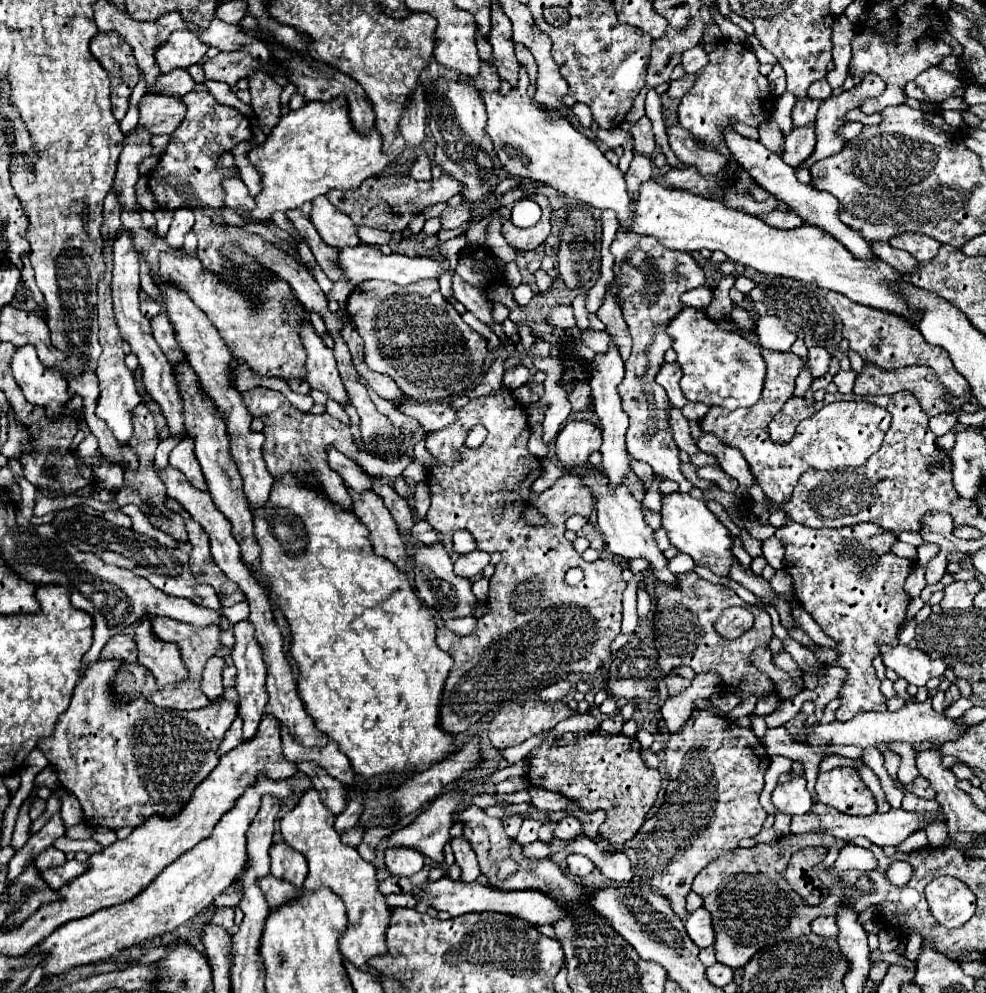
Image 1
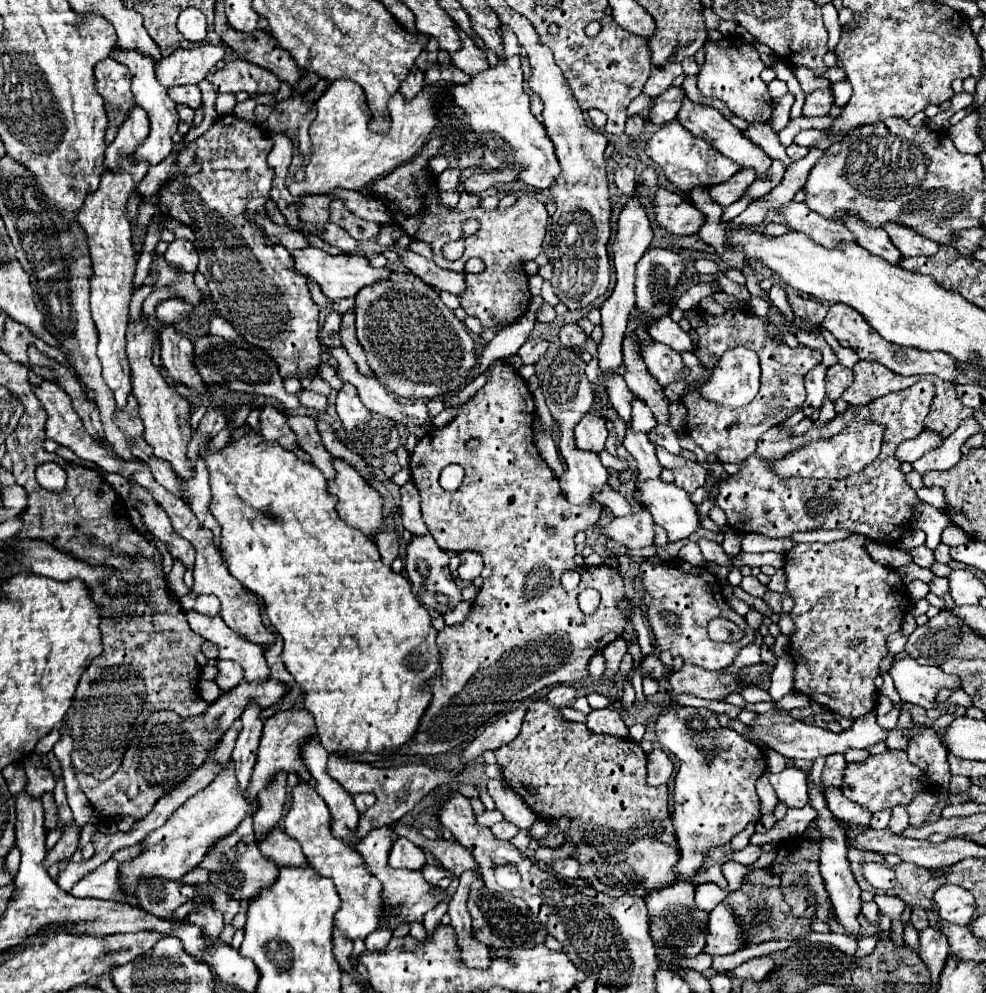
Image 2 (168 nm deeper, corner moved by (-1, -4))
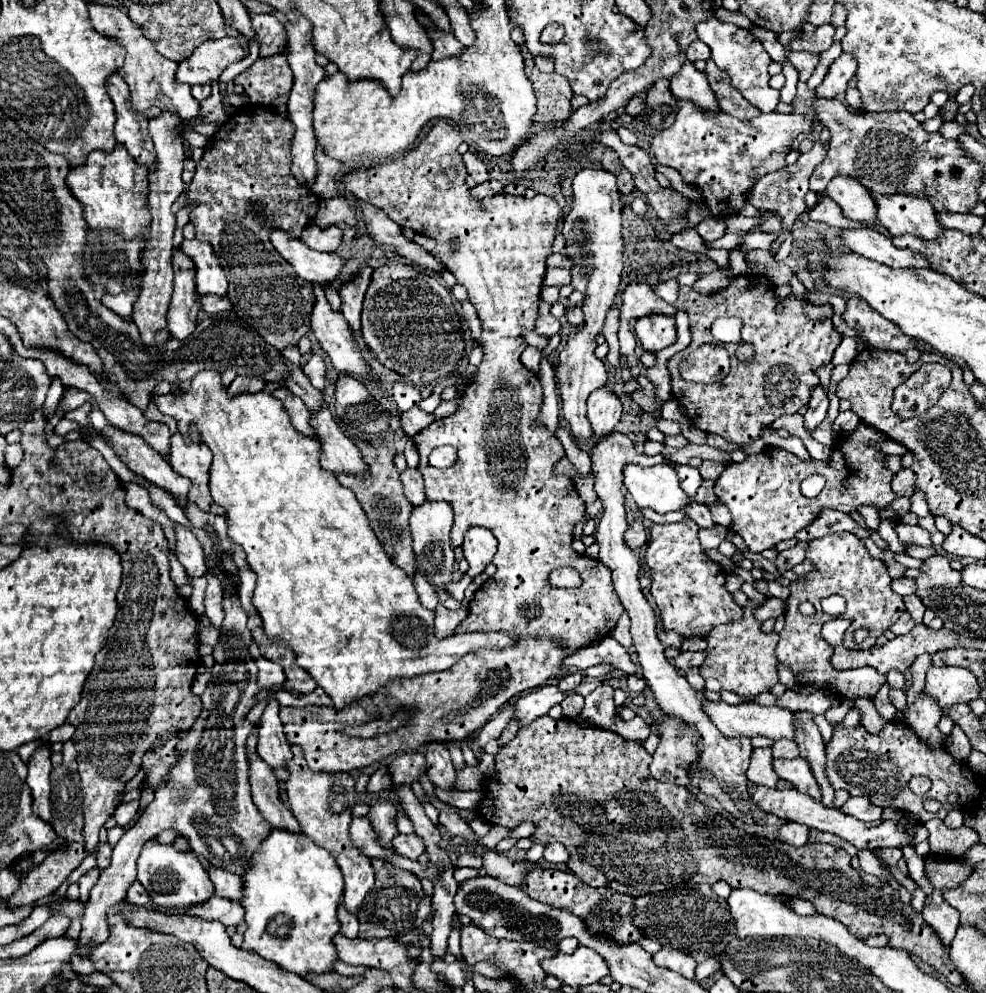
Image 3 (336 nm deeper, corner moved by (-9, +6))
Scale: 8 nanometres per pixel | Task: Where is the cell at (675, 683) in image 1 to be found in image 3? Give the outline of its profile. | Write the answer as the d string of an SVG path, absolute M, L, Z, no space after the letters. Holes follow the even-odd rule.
M749 599L744 606L742 620L720 624L706 636L708 658L700 666L702 678L718 678L722 690L730 690L746 698L754 698L762 692L768 692L768 688L778 682L778 674L776 674L778 660L774 654L778 644L778 634L776 632L764 634L760 630L760 622L754 618L756 608L758 604Z

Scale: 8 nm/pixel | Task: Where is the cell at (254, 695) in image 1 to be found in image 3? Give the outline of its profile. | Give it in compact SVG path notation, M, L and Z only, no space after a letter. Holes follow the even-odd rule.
M252 734L248 738L248 758L250 758L250 786L252 798L262 816L270 822L272 828L286 828L290 832L300 832L300 826L292 812L280 802L278 796L278 780L272 774L270 766L256 752L258 736Z

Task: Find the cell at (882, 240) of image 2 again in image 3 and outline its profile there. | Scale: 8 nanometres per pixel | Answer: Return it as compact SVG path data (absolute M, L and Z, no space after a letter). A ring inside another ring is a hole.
M836 176L834 180L830 180L830 184L826 186L826 192L822 196L828 196L830 200L834 200L842 208L846 218L878 226L878 220L874 216L876 204L874 204L870 192L866 188L862 188L862 184L858 184L858 180L854 180L850 176Z

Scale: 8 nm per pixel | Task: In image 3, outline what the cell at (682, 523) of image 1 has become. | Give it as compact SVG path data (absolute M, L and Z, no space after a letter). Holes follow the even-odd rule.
M626 464L624 486L640 508L652 508L660 514L684 510L688 504L688 496L680 488L680 480L674 468L668 464L652 468Z

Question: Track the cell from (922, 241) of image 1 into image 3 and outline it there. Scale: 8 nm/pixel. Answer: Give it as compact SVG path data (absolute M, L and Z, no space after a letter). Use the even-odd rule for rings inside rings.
M872 194L876 202L878 222L892 234L914 234L922 240L934 240L942 226L936 218L932 204L924 198L914 198L906 194L880 196Z

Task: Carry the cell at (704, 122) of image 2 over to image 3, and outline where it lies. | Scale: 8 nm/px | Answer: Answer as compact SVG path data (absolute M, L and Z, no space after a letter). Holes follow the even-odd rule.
M688 60L680 68L680 72L670 78L670 90L678 100L692 100L702 110L708 110L708 112L720 110L716 96L708 86L706 74L696 70L694 64L688 62Z

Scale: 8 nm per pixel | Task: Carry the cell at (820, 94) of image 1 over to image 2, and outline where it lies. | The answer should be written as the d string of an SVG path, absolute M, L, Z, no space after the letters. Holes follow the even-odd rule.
M803 66L792 67L792 71L796 78L798 78L798 82L800 82L800 86L802 86L802 90L804 90L806 94L812 94L814 90L820 90L820 88L824 90L824 88L830 86L830 80L814 76L814 73L811 70L808 70Z

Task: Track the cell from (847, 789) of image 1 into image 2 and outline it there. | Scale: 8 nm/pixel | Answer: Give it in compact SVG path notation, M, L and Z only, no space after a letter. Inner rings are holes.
M828 788L824 790L824 798L828 802L830 812L842 820L842 822L854 822L854 824L864 824L868 826L872 820L870 810L866 810L864 806L858 806L856 802L850 802L840 788Z

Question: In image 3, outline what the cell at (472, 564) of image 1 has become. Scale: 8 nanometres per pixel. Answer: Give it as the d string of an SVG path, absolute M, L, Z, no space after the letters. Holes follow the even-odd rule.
M480 526L470 528L466 532L466 536L464 536L462 550L464 550L464 558L470 564L468 576L474 578L480 572L484 572L484 568L494 558L494 554L496 554L496 538L488 528L480 528Z

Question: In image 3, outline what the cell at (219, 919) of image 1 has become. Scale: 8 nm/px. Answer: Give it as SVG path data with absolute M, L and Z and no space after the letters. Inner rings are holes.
M208 864L206 870L208 870L208 876L214 884L216 896L240 902L240 898L242 898L242 878L238 874L232 874L226 868L214 868L212 864Z

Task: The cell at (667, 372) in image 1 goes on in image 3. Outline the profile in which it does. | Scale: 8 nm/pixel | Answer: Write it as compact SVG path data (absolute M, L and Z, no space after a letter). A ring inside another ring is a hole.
M642 316L634 328L644 350L660 352L676 340L674 316Z

